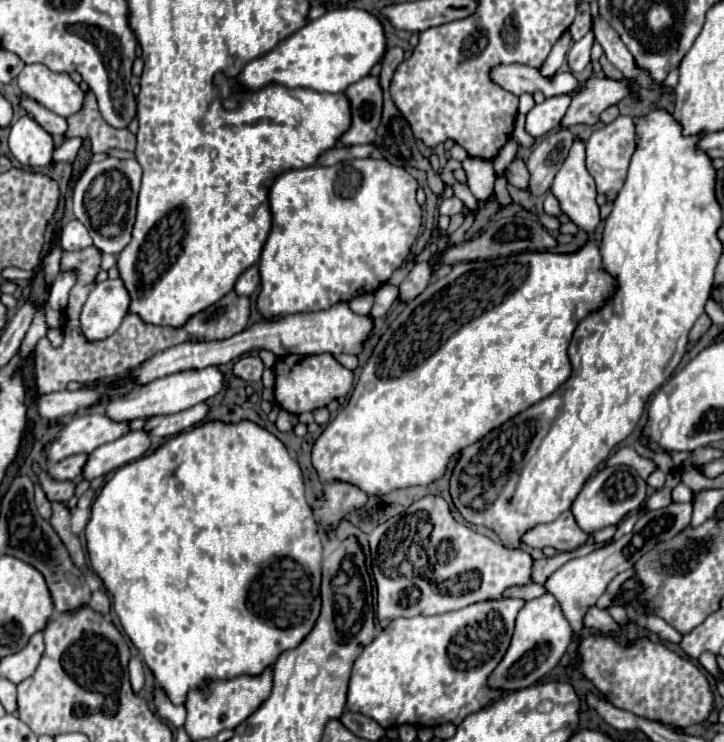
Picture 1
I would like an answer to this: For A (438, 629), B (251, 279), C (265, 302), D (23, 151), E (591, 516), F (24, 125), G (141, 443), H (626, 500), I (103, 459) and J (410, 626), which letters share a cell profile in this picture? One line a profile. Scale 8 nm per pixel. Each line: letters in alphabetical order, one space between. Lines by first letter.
A J
B
C
D F
E H
G I

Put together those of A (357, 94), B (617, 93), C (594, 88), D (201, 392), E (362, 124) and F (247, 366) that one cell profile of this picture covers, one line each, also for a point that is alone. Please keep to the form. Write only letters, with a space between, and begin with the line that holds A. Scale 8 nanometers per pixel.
A E
B C
D
F

